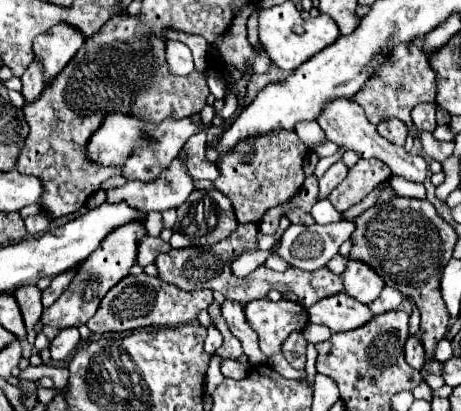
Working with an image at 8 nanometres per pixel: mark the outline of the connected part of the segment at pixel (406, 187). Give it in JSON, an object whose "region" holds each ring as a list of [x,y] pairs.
{"region":[[[391,176],[391,186],[395,188],[395,192],[399,196],[405,196],[405,198],[425,198],[425,188],[423,184],[413,184],[409,180],[401,180],[399,176]]]}

